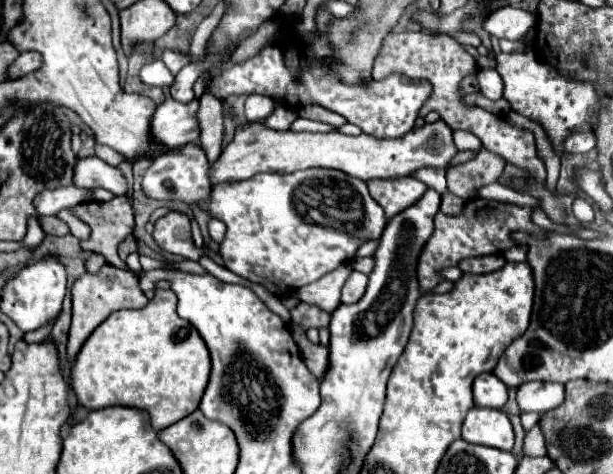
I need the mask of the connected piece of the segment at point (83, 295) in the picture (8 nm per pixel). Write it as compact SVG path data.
M104 265L98 273L84 273L72 287L72 325L68 333L66 357L68 363L64 367L64 379L70 383L70 363L76 359L78 351L82 349L84 341L92 335L92 331L114 311L120 309L142 309L148 303L144 293L138 287L138 275L126 269L118 269L114 265Z

